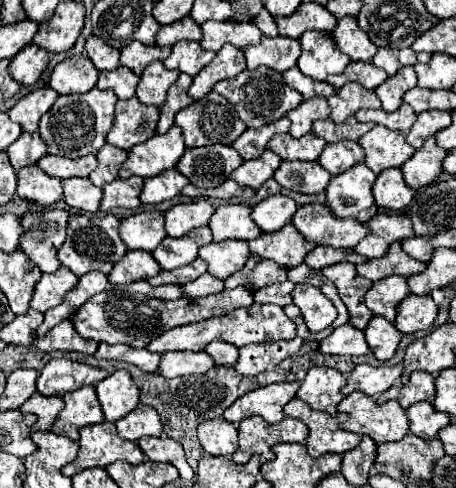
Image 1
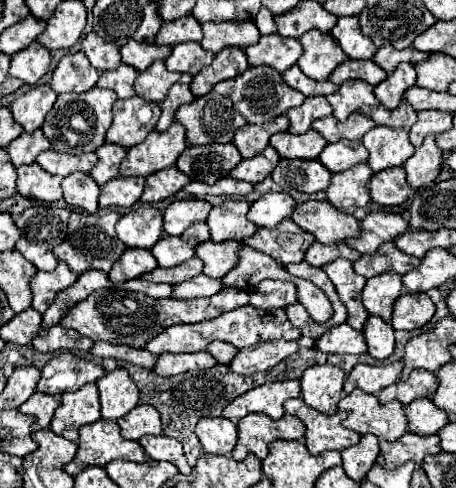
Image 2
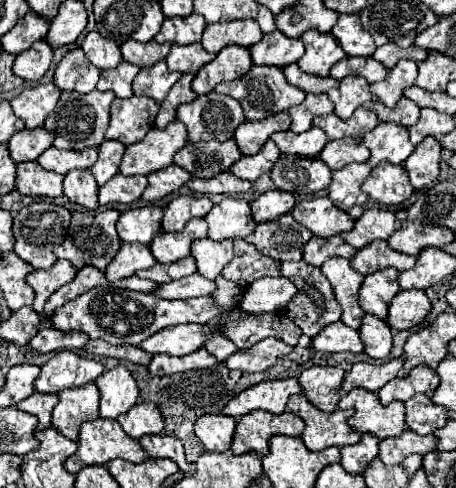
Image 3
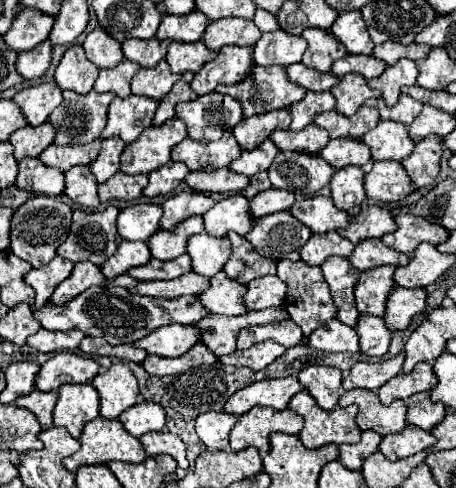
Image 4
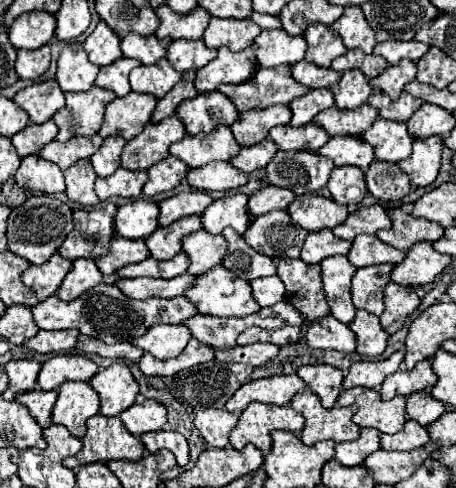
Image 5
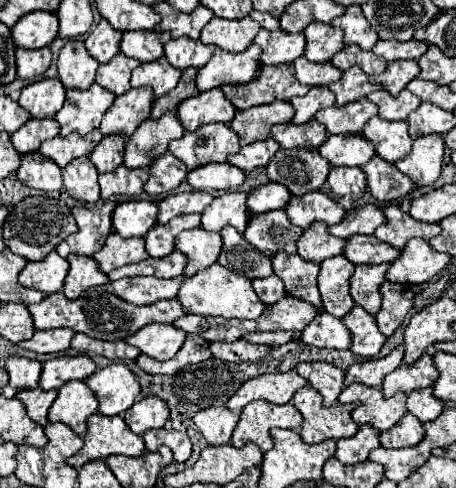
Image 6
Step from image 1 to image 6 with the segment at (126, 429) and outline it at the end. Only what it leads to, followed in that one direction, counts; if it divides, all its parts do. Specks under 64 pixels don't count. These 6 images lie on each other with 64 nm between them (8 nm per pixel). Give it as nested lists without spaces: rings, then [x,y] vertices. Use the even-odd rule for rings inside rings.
[[[156,396],[142,398],[124,412],[124,420],[134,434],[144,434],[146,430],[162,428],[166,424],[168,416],[170,416],[168,406],[164,404],[164,400],[160,400]]]

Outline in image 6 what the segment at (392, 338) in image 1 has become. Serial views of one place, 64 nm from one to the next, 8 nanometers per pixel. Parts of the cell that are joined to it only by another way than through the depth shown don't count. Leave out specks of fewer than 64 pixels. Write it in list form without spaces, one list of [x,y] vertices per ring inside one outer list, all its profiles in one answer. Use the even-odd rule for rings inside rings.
[[[354,306],[342,320],[342,324],[352,332],[350,350],[358,356],[376,356],[386,340],[386,336],[376,328],[376,320],[362,306]]]

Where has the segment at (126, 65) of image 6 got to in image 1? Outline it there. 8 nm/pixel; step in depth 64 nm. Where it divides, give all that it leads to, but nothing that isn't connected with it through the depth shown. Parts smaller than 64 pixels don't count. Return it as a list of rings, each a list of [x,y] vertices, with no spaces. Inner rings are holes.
[[[118,66],[116,70],[110,70],[110,72],[100,72],[100,80],[96,84],[100,90],[114,90],[116,96],[120,100],[128,100],[134,96],[134,90],[138,86],[138,76],[124,68],[124,66]]]

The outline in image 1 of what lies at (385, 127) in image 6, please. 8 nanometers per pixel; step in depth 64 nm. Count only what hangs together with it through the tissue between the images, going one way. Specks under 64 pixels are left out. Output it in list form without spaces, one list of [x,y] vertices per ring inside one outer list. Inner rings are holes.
[[[374,126],[358,142],[366,152],[364,162],[374,174],[386,168],[398,168],[414,154],[414,148],[406,142],[406,136],[402,132],[394,132],[382,126]]]

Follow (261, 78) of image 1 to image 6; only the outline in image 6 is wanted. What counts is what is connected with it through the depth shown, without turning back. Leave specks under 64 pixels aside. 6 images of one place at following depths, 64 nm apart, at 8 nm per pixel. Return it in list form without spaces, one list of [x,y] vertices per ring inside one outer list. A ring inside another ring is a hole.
[[[280,64],[264,66],[260,76],[248,84],[226,84],[222,90],[238,110],[246,110],[274,100],[288,102],[292,96],[304,96],[310,88],[296,80],[292,64]]]

